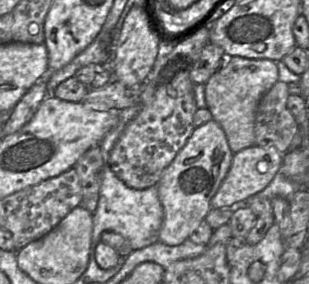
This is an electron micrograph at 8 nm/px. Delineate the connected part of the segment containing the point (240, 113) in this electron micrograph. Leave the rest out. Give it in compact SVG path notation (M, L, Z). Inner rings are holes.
M231 56L205 83L206 108L224 130L233 153L256 145L254 124L258 104L278 79L277 62L273 60Z

